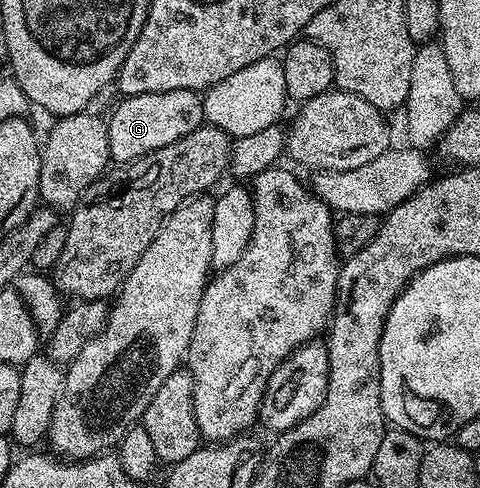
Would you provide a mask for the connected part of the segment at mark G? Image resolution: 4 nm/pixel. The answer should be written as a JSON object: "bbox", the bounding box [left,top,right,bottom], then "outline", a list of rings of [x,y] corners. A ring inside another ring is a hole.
{"bbox":[107,89,205,164],"outline":[[[170,89],[166,93],[142,93],[129,95],[119,100],[121,103],[112,111],[112,116],[107,116],[108,136],[110,137],[109,160],[113,164],[132,163],[144,155],[154,153],[166,145],[174,145],[186,133],[194,133],[194,129],[205,126],[204,100],[199,94],[190,89]]]}

